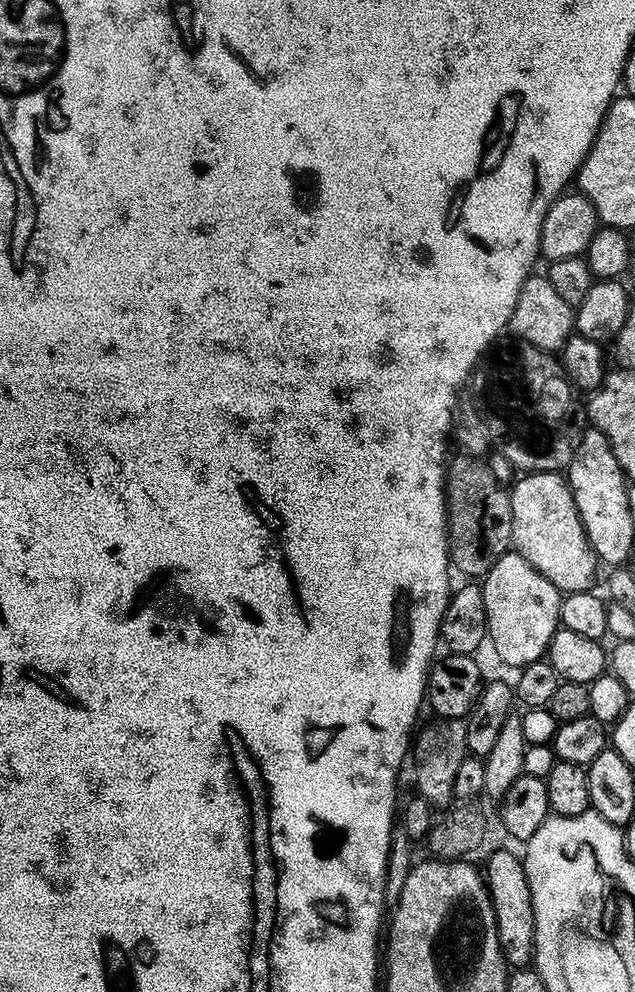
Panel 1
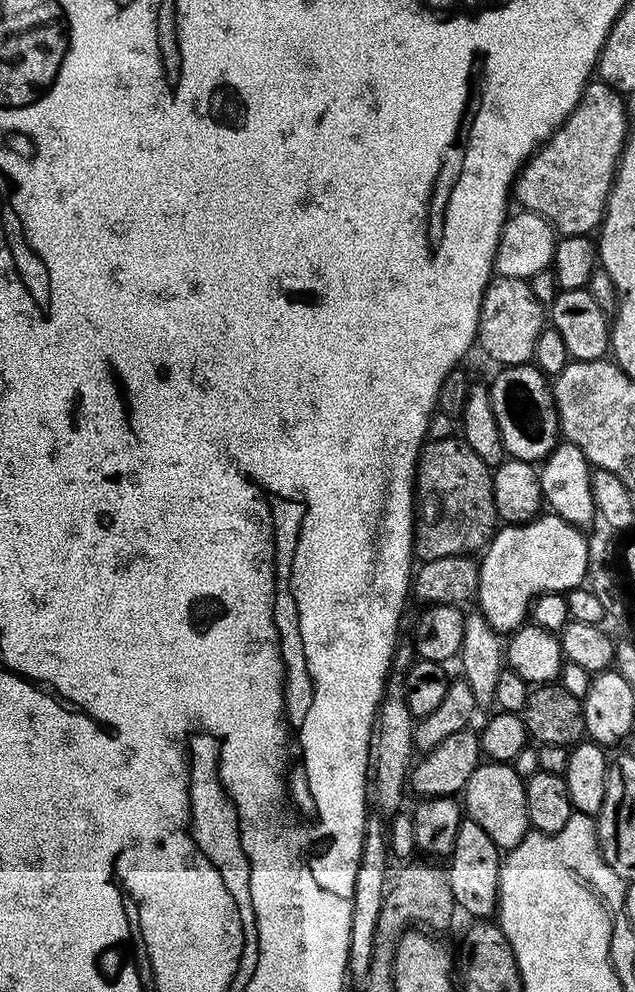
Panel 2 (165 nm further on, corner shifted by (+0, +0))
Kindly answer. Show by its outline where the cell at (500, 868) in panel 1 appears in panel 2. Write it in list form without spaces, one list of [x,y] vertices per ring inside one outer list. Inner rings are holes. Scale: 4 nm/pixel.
[[[461,819],[458,838],[454,838],[451,856],[446,860],[446,871],[450,878],[450,890],[456,899],[457,909],[466,911],[472,918],[492,918],[497,915],[500,902],[501,849],[490,842],[490,834],[478,826],[478,822]]]

